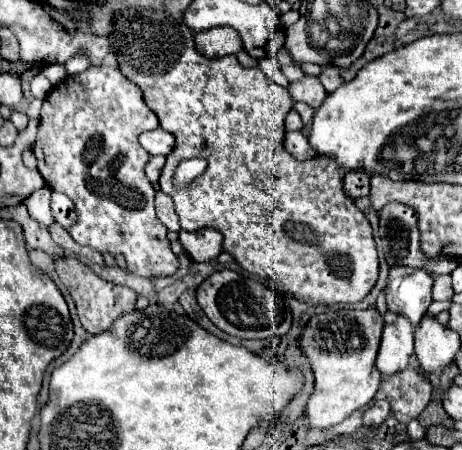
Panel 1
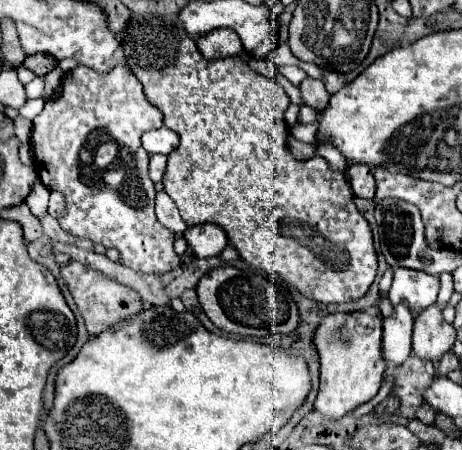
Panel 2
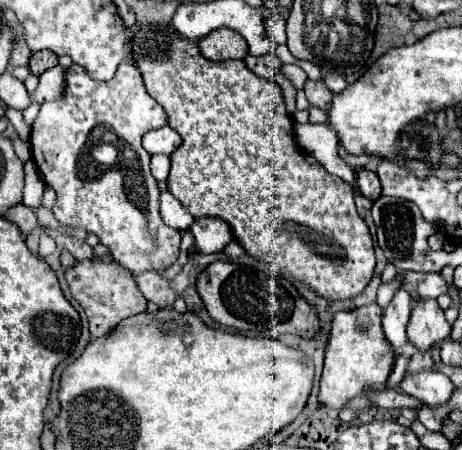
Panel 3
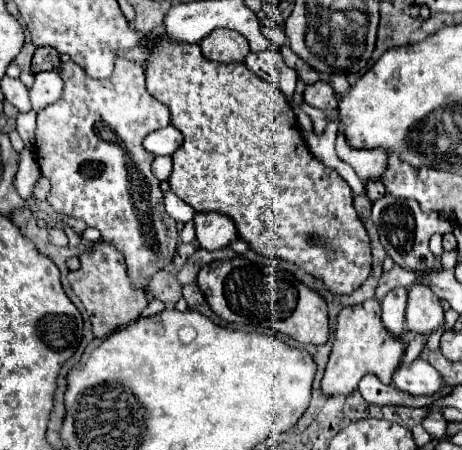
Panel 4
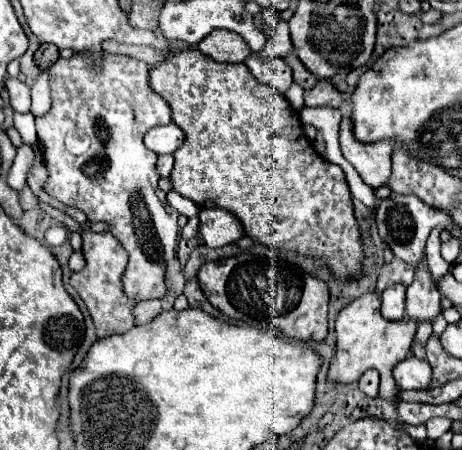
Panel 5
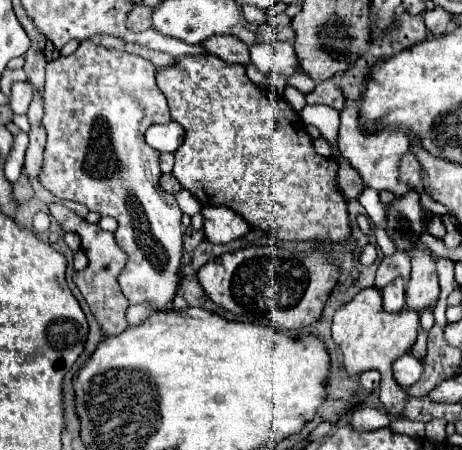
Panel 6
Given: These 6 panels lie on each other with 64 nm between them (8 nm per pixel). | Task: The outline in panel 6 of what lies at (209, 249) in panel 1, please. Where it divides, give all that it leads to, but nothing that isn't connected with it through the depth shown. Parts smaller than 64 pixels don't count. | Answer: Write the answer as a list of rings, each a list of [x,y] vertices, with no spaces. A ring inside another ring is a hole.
[[[206,206],[202,214],[204,214],[204,234],[214,244],[232,242],[236,238],[242,238],[250,230],[248,222],[230,208]]]

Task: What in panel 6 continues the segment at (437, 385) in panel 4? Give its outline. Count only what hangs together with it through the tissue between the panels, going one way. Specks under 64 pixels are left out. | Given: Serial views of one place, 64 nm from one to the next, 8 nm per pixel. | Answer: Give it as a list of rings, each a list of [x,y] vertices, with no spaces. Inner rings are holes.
[[[410,352],[402,354],[392,362],[392,376],[402,388],[412,386],[422,376],[422,370],[424,370],[424,364],[418,362]]]

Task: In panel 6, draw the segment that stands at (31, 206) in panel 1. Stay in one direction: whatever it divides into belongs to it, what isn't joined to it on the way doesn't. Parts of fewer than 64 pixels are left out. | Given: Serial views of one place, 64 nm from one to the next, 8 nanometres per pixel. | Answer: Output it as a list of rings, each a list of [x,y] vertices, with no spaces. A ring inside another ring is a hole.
[[[20,132],[18,136],[14,136],[14,144],[12,144],[12,150],[10,150],[8,160],[6,160],[6,178],[10,182],[16,182],[18,176],[20,176],[20,172],[22,172],[26,146],[28,146],[28,134]]]

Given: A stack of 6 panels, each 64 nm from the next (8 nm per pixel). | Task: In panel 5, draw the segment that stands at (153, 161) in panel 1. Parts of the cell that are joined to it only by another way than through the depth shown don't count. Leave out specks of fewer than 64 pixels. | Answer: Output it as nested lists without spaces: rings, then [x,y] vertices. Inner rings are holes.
[[[172,154],[158,156],[158,164],[156,164],[156,168],[158,168],[160,176],[168,178],[168,176],[170,176],[170,172],[172,172],[172,166],[174,166],[174,156],[172,156]]]

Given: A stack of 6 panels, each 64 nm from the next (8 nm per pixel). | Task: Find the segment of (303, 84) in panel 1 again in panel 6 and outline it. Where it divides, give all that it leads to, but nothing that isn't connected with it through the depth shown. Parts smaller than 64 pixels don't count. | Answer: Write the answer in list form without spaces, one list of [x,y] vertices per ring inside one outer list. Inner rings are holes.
[[[326,80],[326,82],[320,82],[314,88],[314,92],[306,94],[306,102],[308,104],[326,104],[330,108],[342,110],[344,96],[342,96],[342,90],[332,80]]]

